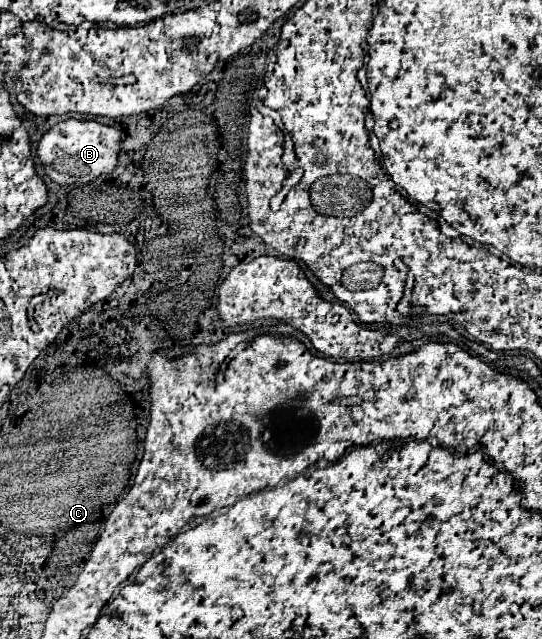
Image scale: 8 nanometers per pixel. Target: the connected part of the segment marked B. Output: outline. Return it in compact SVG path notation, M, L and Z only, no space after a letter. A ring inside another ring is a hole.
M67 119L51 127L37 143L37 157L45 169L45 175L59 185L85 185L91 179L111 173L119 155L119 131L89 119ZM55 139L57 147L51 147Z

